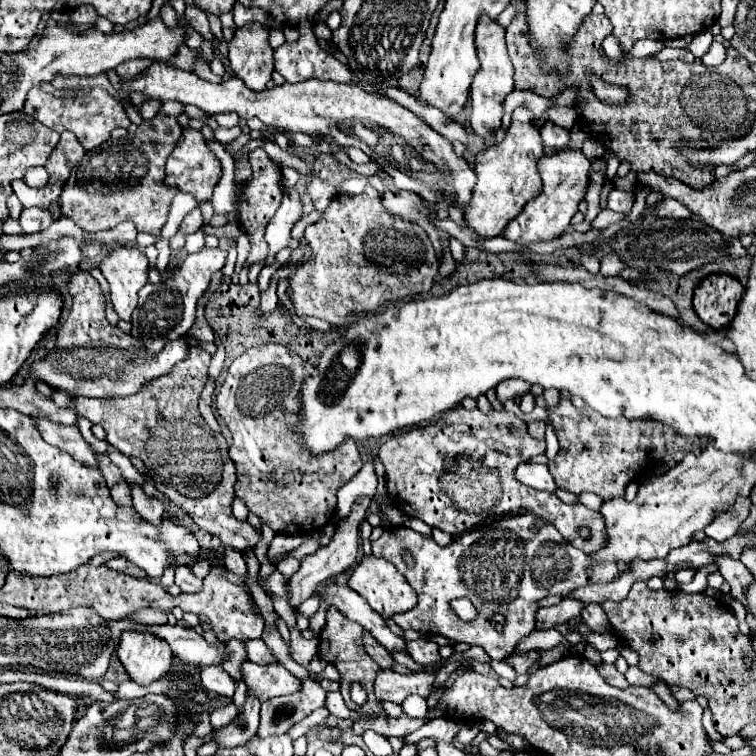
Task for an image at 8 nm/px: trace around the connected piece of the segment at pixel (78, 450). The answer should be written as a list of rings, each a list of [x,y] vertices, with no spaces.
[[[38,420],[36,424],[40,428],[42,438],[48,444],[68,452],[74,460],[82,462],[84,466],[100,468],[94,448],[84,440],[78,426],[62,426],[62,424],[54,424],[54,422],[48,422],[48,420]]]

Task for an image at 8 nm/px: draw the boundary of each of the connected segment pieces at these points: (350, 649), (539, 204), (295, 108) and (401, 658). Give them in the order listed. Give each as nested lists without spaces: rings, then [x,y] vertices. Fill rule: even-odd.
[[[326,612],[326,626],[322,628],[320,632],[320,644],[318,644],[318,654],[332,666],[336,666],[342,674],[342,682],[340,682],[340,692],[344,696],[344,702],[348,704],[348,708],[352,710],[358,710],[358,712],[384,712],[380,708],[380,702],[378,698],[374,696],[374,688],[372,688],[372,682],[374,682],[374,674],[378,672],[378,664],[370,658],[370,654],[364,650],[364,644],[362,644],[362,636],[364,636],[364,628],[356,622],[350,622],[342,612]],[[358,682],[364,686],[364,690],[368,692],[368,700],[366,704],[358,706],[350,700],[350,686]]]
[[[558,150],[550,156],[542,156],[542,162],[538,162],[538,168],[542,170],[544,190],[538,198],[530,200],[524,206],[524,210],[516,218],[512,218],[512,222],[508,222],[504,236],[520,244],[534,242],[534,240],[552,240],[562,236],[570,226],[572,216],[578,212],[580,200],[588,192],[590,166],[592,162],[582,154],[582,150]]]
[[[156,60],[136,78],[122,80],[122,90],[126,94],[140,92],[148,100],[158,102],[176,100],[180,104],[194,104],[210,114],[236,112],[244,120],[256,116],[266,126],[274,126],[276,130],[304,132],[308,136],[336,142],[344,148],[360,148],[394,178],[396,188],[416,192],[426,202],[442,204],[446,200],[452,200],[458,202],[460,208],[466,208],[476,184],[476,172],[464,156],[458,156],[454,152],[448,138],[432,130],[422,118],[418,118],[398,102],[366,92],[354,82],[336,84],[304,80],[296,84],[286,82],[282,86],[274,86],[272,90],[254,92],[248,90],[238,76],[232,76],[230,80],[220,84],[210,84],[198,78],[194,72]]]
[[[391,652],[391,654],[397,663],[406,666],[414,674],[429,671],[435,671],[437,673],[447,663],[446,659],[441,659],[440,662],[436,663],[433,666],[424,667],[417,664],[406,652]]]

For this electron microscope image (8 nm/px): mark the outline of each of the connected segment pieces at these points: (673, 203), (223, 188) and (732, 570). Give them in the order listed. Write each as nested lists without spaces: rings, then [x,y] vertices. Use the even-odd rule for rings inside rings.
[[[664,198],[662,206],[654,212],[654,216],[666,216],[666,218],[688,218],[692,216],[692,210],[688,210],[688,206],[684,206],[678,200],[672,198]]]
[[[208,141],[208,146],[222,162],[222,178],[214,186],[212,204],[216,212],[236,212],[238,204],[238,184],[234,180],[234,158],[218,142]]]
[[[716,556],[716,558],[714,558],[714,564],[718,566],[718,570],[720,570],[720,574],[724,576],[724,580],[732,586],[730,594],[732,594],[736,600],[740,600],[742,604],[746,604],[746,600],[744,600],[744,590],[746,590],[746,586],[750,586],[750,582],[754,582],[750,570],[748,570],[740,560],[734,560],[734,558],[730,558],[730,556]]]

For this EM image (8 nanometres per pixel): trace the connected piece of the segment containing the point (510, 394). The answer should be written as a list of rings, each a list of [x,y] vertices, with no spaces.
[[[510,378],[506,382],[500,382],[496,386],[496,396],[498,396],[500,402],[504,402],[508,398],[520,398],[520,396],[524,396],[528,392],[530,392],[530,384],[522,382],[522,380],[514,380],[514,378]]]

